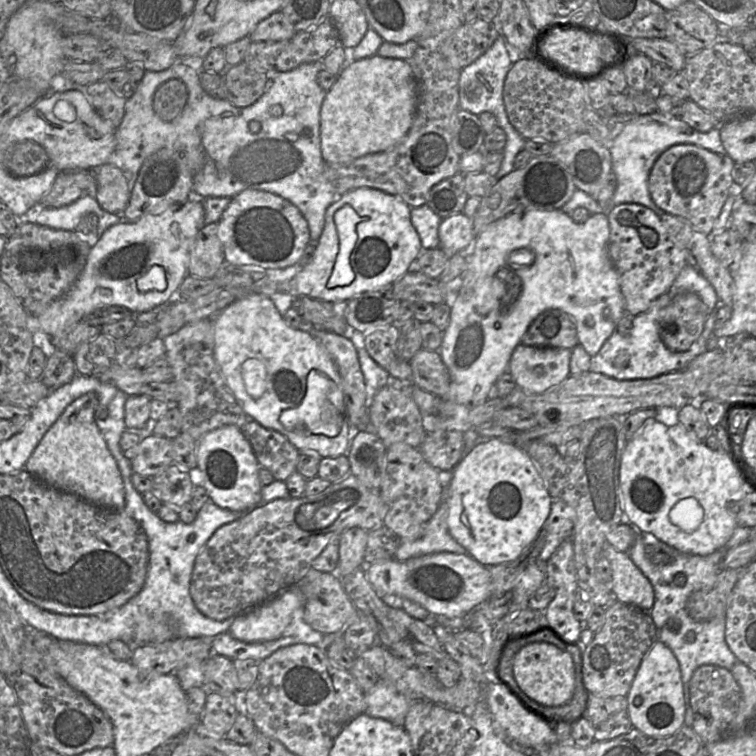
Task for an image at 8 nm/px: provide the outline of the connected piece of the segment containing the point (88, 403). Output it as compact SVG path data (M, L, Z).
M93 392L68 405L45 433L24 470L55 489L75 494L105 509L122 511L125 507L124 483L117 462L96 423L97 406L98 399Z

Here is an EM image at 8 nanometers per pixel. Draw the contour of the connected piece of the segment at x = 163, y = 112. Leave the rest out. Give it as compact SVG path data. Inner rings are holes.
M171 79L162 84L156 91L153 108L162 121L170 122L182 114L187 100L186 85L179 79Z

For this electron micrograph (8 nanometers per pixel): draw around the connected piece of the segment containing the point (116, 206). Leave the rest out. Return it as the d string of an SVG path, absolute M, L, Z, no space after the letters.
M104 164L94 170L95 198L102 209L112 214L122 214L130 200L128 181L123 171Z

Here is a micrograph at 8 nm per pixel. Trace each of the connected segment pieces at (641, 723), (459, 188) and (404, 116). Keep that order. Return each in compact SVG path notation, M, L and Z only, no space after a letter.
M657 640L642 660L627 694L628 714L633 728L651 737L676 733L685 719L685 701L680 664L673 651Z
M457 173L432 187L426 205L443 219L462 212L468 197L464 175Z
M374 54L348 61L332 88L327 91L320 111L320 143L326 164L345 165L371 153L386 151L400 143L409 132L418 103L418 82L407 60Z

